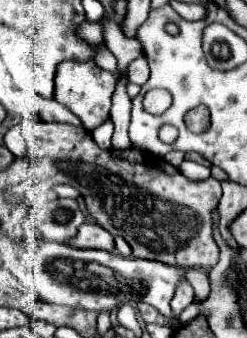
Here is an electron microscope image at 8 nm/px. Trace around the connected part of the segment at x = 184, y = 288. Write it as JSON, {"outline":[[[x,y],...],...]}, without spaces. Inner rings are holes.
{"outline":[[[179,280],[179,284],[177,284],[177,292],[175,292],[175,296],[173,296],[173,300],[171,300],[171,308],[175,310],[175,314],[179,316],[191,302],[193,302],[193,288],[191,288],[191,284],[187,282],[187,280]]]}

